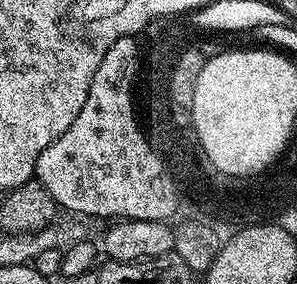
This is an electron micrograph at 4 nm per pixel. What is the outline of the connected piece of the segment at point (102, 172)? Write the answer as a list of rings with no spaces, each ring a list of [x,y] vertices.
[[[123,37],[114,42],[94,75],[94,83],[90,83],[90,95],[86,95],[86,103],[82,103],[74,123],[38,155],[35,180],[50,191],[61,210],[69,209],[72,215],[80,214],[86,181],[128,181],[128,185],[134,185],[138,183],[138,155],[142,157],[144,153],[148,161],[156,161],[148,153],[148,145],[140,141],[140,133],[132,125],[132,105],[128,105],[128,81],[132,81],[132,61],[137,57],[136,39]]]

